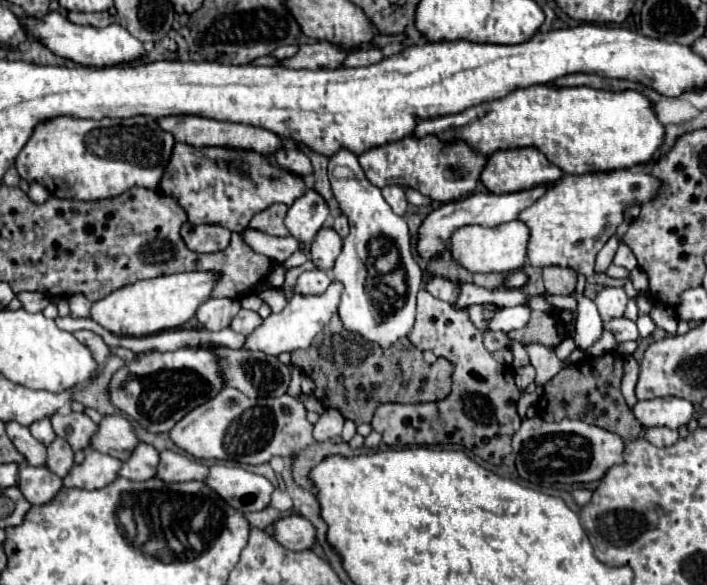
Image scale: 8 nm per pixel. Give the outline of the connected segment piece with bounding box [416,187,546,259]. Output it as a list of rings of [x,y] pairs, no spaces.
[[[534,187],[528,191],[518,191],[518,193],[508,193],[508,195],[496,195],[496,193],[474,193],[468,195],[464,199],[458,201],[450,201],[444,203],[442,207],[434,209],[418,227],[418,243],[416,243],[416,251],[420,257],[424,259],[436,259],[442,255],[442,251],[446,251],[450,247],[450,237],[456,229],[464,227],[464,225],[482,225],[482,227],[496,227],[504,221],[514,221],[518,219],[518,215],[530,207],[532,203],[536,203],[542,195],[544,195],[546,187]]]

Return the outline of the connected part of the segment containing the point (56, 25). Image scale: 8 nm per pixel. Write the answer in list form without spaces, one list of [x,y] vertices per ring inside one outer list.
[[[48,13],[44,19],[34,19],[32,17],[32,21],[40,21],[40,25],[28,25],[28,21],[26,21],[26,29],[32,37],[40,37],[50,51],[54,51],[60,57],[72,59],[72,61],[76,61],[84,67],[126,65],[126,63],[132,63],[132,61],[140,59],[146,53],[144,45],[134,35],[130,35],[128,29],[124,29],[118,23],[112,23],[104,29],[82,27],[82,25],[72,25],[60,13]]]

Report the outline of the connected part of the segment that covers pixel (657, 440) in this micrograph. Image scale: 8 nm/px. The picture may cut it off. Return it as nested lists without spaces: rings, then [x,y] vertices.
[[[652,427],[646,429],[646,439],[656,447],[670,447],[678,441],[678,431],[672,431],[668,427]]]

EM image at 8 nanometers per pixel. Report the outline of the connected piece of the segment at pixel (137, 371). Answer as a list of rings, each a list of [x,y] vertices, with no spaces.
[[[178,349],[172,353],[140,353],[112,377],[112,403],[140,427],[162,433],[170,431],[186,413],[204,405],[224,389],[220,369],[210,351]]]

